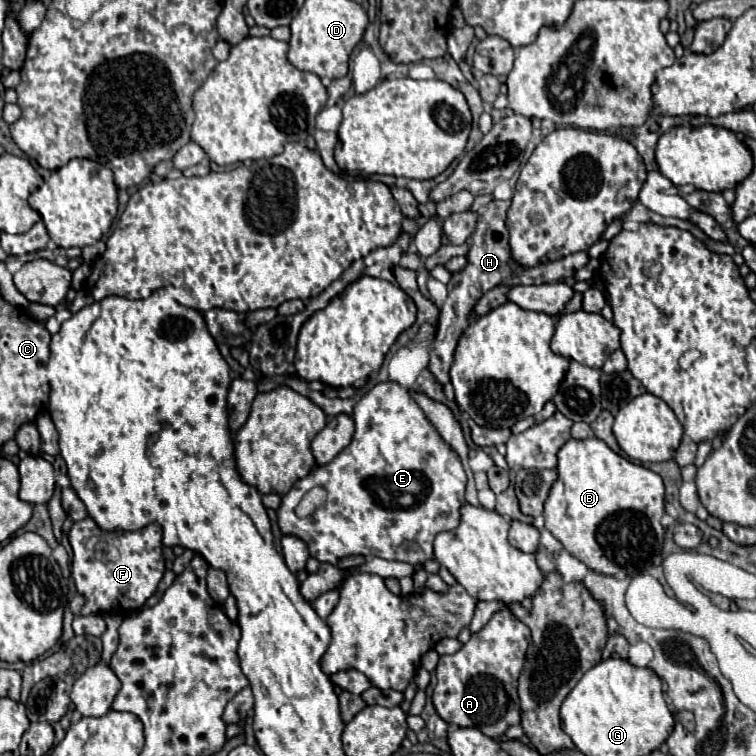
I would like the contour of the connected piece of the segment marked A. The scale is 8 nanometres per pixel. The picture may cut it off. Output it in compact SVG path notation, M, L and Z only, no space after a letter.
M506 608L452 656L442 656L436 668L438 684L434 688L434 706L442 720L456 726L478 728L482 734L498 740L504 732L520 722L516 680L524 666L530 644L530 630L516 620Z

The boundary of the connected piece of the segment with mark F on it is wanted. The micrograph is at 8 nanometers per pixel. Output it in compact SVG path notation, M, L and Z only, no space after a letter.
M84 518L72 524L68 538L74 555L72 578L78 592L86 598L86 604L82 608L84 616L106 614L106 610L112 614L128 616L146 604L162 580L162 530L156 524L150 524L136 532L106 532L100 530L92 518Z

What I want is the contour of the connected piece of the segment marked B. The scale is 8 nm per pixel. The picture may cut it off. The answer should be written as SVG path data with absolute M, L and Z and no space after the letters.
M570 438L558 450L556 470L558 478L544 502L544 528L574 558L598 574L610 576L620 576L620 572L632 574L634 570L642 570L658 560L664 542L664 528L660 524L660 518L664 516L664 482L656 472L616 454L600 438Z

